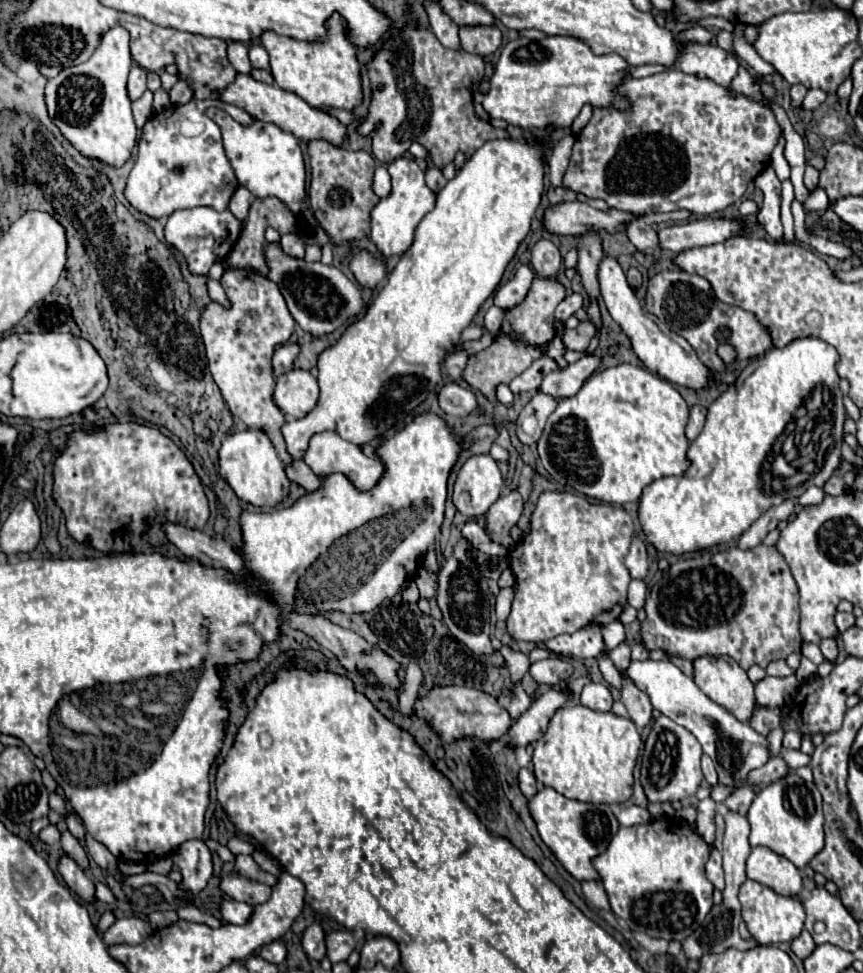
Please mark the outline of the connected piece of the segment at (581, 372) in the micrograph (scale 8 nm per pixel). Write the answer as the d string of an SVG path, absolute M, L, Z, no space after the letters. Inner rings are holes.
M588 355L588 357L578 359L576 363L566 365L564 369L558 367L556 371L550 371L544 377L542 385L540 385L540 393L550 395L550 397L554 397L558 401L574 397L580 391L582 383L594 373L594 369L598 367L598 363L600 363L598 357Z

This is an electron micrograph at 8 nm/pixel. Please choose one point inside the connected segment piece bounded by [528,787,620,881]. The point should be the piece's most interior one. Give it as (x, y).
(575, 832)

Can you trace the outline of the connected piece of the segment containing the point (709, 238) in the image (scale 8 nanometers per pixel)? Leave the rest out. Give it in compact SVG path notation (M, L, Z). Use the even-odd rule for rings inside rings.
M706 217L698 221L686 221L682 225L662 227L658 231L658 241L660 241L660 249L680 253L684 249L726 241L728 237L738 235L738 231L740 225L736 221Z

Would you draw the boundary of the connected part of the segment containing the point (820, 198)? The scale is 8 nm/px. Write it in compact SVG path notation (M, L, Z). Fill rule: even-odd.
M816 187L810 197L806 199L806 211L820 211L820 209L828 209L828 195L822 187Z

